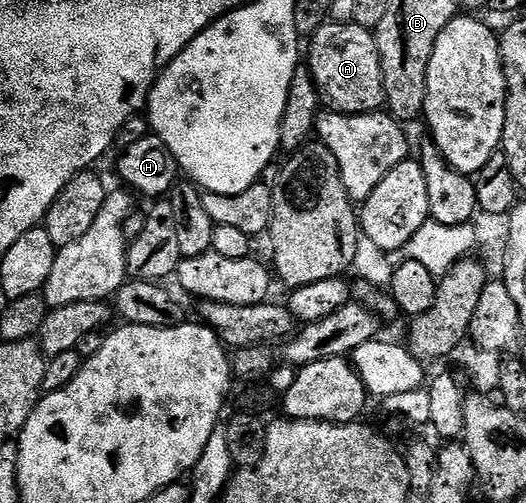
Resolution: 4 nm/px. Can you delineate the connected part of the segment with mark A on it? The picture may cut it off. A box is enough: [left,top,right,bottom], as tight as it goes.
[310,22,384,116]

